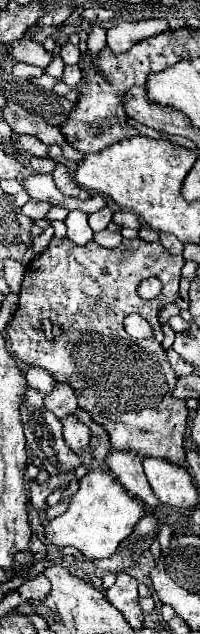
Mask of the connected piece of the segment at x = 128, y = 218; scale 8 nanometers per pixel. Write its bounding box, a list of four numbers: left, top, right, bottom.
[113,212,141,230]

